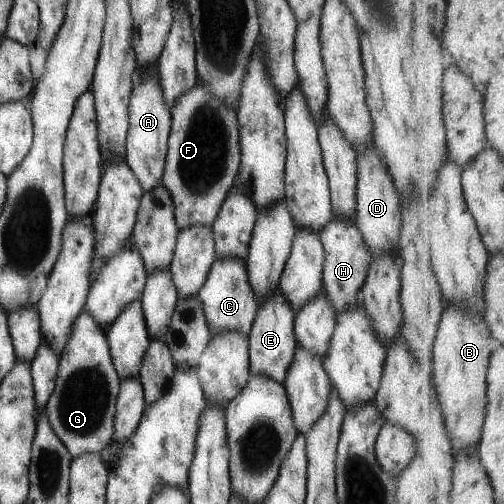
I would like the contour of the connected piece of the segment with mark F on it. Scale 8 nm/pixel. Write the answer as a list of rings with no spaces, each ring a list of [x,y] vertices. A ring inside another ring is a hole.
[[[197,78],[195,86],[192,86],[191,90],[187,90],[179,98],[175,98],[169,112],[170,131],[161,184],[171,198],[177,232],[190,226],[212,226],[238,172],[240,150],[236,110],[231,110],[229,106],[225,106],[223,100],[211,96]]]

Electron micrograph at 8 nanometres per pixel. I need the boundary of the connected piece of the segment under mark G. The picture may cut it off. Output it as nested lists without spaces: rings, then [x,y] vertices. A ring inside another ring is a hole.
[[[83,308],[71,324],[70,334],[67,336],[65,346],[59,354],[54,390],[51,392],[45,406],[51,429],[58,436],[59,441],[67,448],[71,457],[75,457],[80,453],[100,453],[112,440],[114,434],[114,407],[119,392],[119,382],[120,378],[112,366],[104,332]]]

